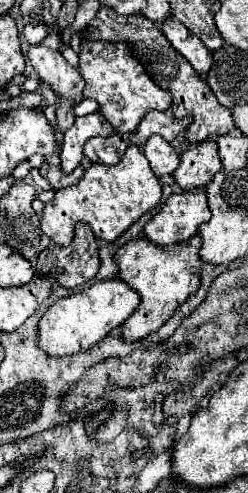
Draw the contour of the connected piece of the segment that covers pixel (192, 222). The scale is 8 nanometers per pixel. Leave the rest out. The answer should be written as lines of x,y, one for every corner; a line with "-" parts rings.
202,189
170,195
160,213
144,227
144,237
158,245
180,243
196,235
198,227
210,219
206,193

